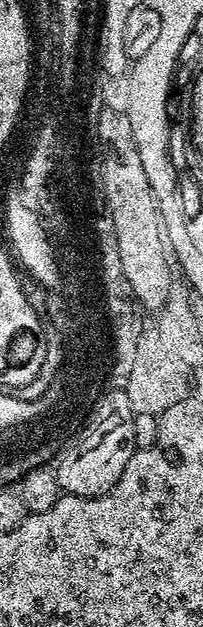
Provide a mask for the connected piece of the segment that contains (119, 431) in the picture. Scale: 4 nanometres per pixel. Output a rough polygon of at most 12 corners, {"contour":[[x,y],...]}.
{"contour":[[125,389],[97,399],[55,460],[64,494],[97,499],[139,449]]}

